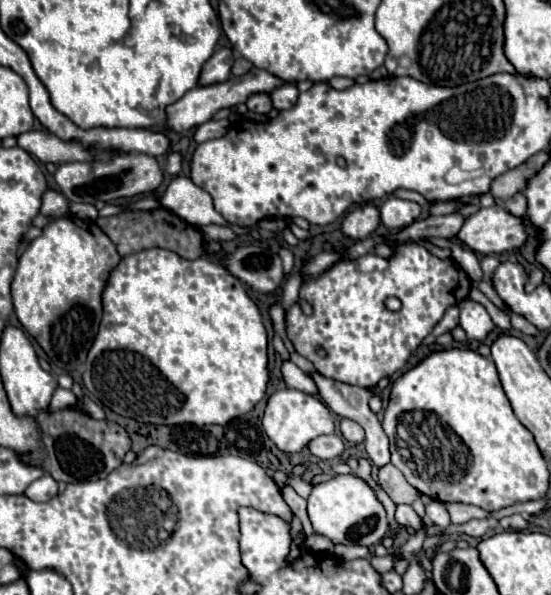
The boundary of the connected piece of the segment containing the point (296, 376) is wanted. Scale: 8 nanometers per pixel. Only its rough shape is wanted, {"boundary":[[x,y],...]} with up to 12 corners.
{"boundary":[[290,359],[282,361],[282,379],[288,387],[316,395],[316,385]]}

